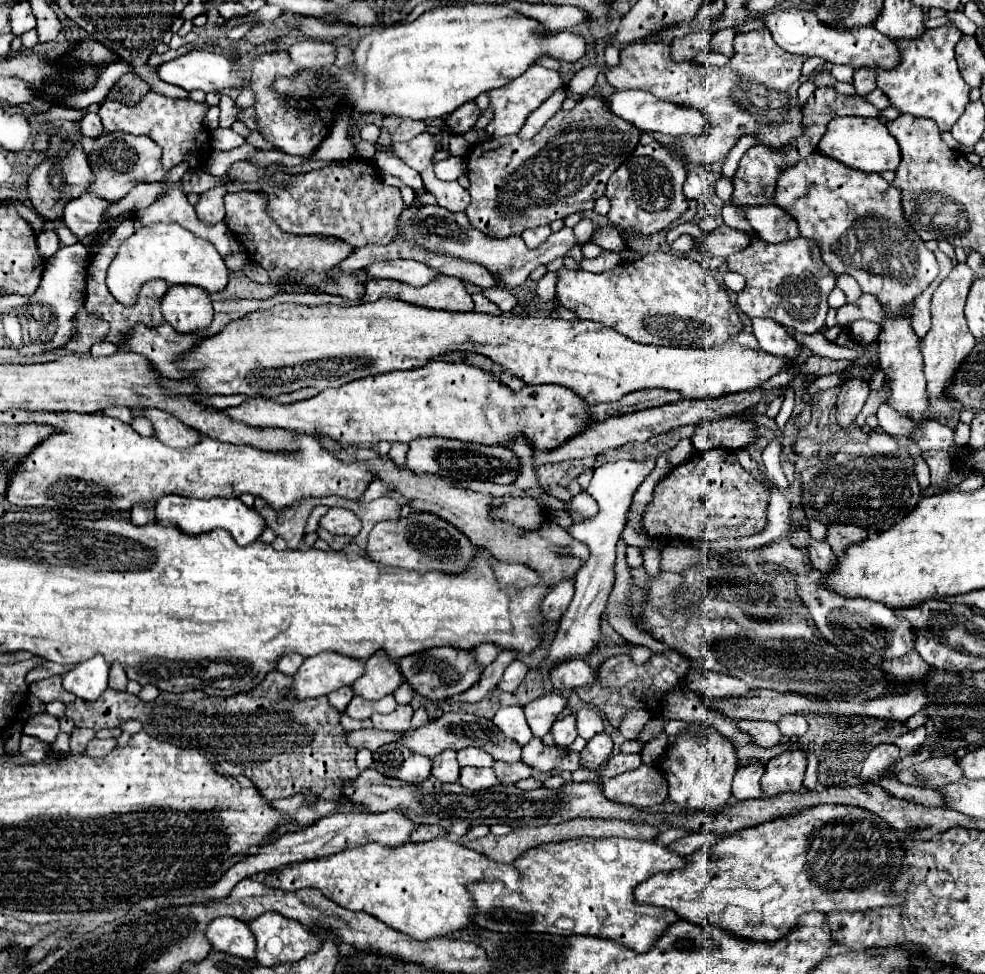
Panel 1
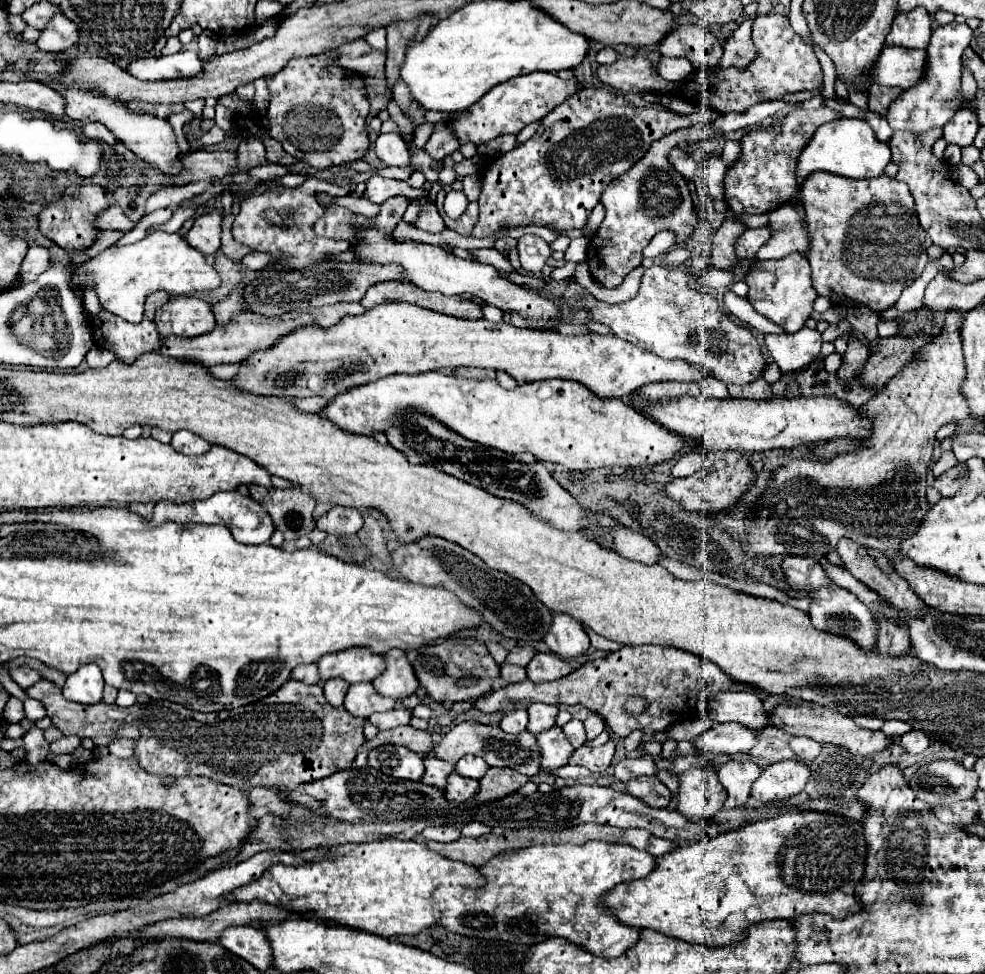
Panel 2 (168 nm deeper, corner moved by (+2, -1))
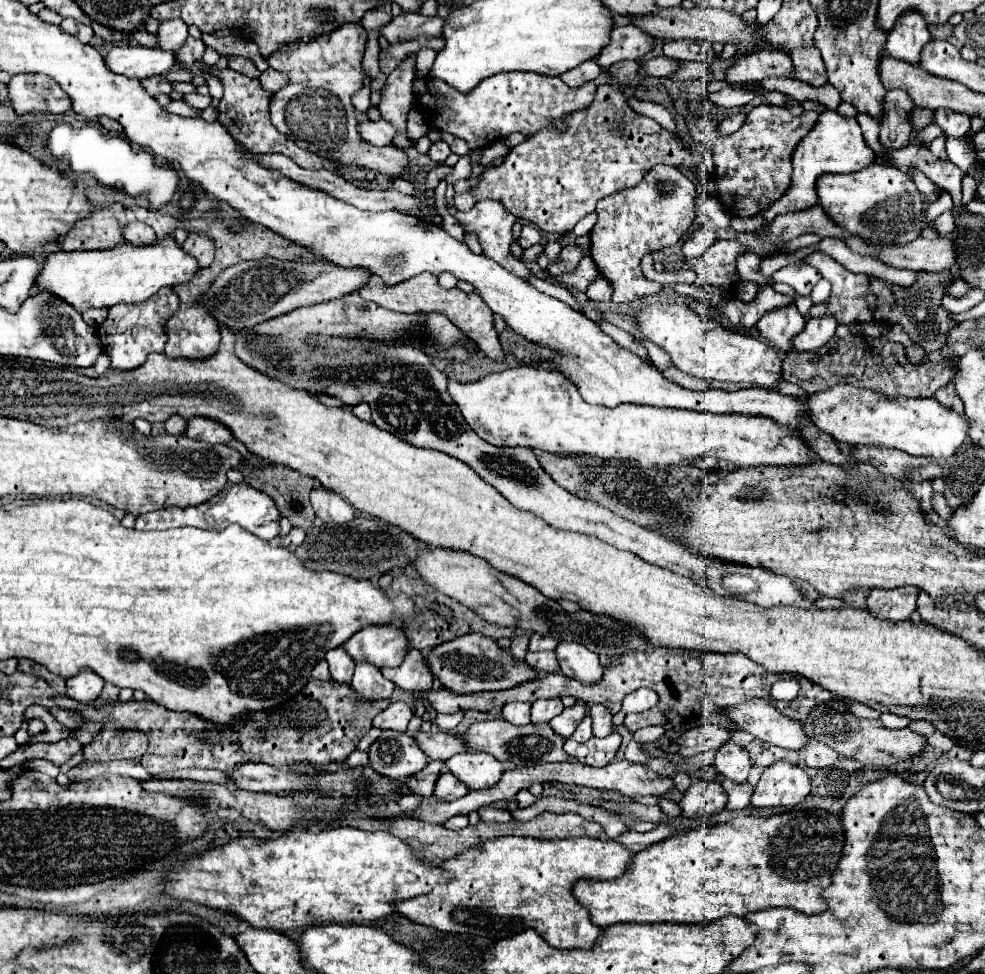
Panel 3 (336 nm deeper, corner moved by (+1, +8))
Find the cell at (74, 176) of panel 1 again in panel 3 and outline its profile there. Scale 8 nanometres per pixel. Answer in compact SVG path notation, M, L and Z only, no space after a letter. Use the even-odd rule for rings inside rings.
M112 204L110 208L96 210L88 218L80 220L76 228L60 240L60 246L64 250L110 250L126 242L126 226L126 210L122 204Z

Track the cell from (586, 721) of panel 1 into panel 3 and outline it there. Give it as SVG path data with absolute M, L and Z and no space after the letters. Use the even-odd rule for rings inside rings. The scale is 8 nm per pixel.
M592 704L592 706L590 706L590 716L592 716L594 736L604 738L604 736L610 736L610 734L614 732L612 714L610 714L606 708L602 708L600 704Z

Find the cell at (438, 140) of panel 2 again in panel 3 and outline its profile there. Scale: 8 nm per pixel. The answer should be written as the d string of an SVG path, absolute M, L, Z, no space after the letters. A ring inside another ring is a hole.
M434 142L432 148L430 148L430 152L428 152L428 156L430 156L434 162L444 164L444 160L450 156L450 148L448 148L446 142Z

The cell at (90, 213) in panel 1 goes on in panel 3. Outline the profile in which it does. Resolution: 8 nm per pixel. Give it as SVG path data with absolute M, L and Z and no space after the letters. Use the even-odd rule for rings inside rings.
M132 222L126 226L126 240L134 246L150 246L156 242L156 234L150 226L142 222Z

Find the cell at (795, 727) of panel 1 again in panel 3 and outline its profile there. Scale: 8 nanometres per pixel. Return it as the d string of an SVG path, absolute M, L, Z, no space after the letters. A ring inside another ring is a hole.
M810 742L806 748L804 748L804 754L806 754L806 764L808 768L838 768L838 754L824 746L824 744L818 744L818 742Z

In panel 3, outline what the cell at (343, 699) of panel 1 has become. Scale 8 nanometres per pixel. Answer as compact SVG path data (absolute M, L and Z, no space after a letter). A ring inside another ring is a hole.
M334 648L326 652L326 662L330 664L330 674L336 682L340 684L350 684L352 674L354 674L354 666L356 662L352 660L352 656L348 656L348 652L344 648Z

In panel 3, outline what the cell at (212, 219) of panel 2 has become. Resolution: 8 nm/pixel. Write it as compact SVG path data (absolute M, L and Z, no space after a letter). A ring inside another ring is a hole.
M190 234L186 238L186 242L182 244L182 250L188 252L190 256L194 256L198 260L200 268L208 268L210 262L214 260L214 242L200 234Z

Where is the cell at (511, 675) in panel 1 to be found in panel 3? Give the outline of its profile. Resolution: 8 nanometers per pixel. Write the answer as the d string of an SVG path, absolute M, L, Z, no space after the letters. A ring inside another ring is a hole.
M516 636L516 638L512 638L512 646L510 646L510 650L512 650L512 654L518 658L518 660L524 660L524 656L526 656L526 650L528 650L528 636Z

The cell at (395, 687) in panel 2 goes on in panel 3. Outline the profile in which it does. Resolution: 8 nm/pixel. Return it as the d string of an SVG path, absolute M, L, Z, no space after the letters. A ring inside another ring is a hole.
M410 650L406 660L398 668L382 668L382 674L392 680L396 686L410 692L428 692L432 688L434 676L428 668L428 662L418 650Z

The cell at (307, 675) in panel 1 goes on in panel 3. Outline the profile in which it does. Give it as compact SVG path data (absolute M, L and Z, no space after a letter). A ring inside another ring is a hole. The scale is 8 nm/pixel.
M394 624L366 626L356 632L344 644L344 648L356 662L364 660L378 668L400 666L404 662L406 652L410 650L404 630Z

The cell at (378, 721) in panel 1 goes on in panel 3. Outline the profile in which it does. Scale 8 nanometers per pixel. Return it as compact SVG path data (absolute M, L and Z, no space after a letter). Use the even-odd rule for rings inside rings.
M392 702L386 710L374 716L374 728L406 732L410 718L412 718L412 710L406 702Z

